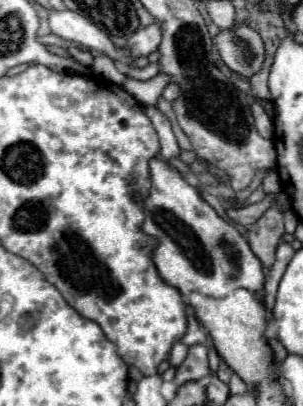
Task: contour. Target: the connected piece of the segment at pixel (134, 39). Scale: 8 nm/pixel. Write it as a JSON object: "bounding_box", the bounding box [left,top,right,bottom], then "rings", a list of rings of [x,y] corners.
{"bounding_box":[127,21,161,57],"rings":[[[157,21],[147,27],[139,27],[127,41],[127,47],[137,57],[153,53],[159,45],[161,45],[161,27]]]}

